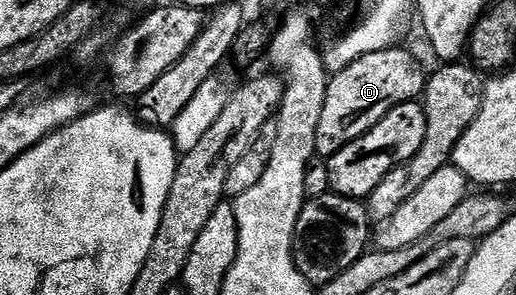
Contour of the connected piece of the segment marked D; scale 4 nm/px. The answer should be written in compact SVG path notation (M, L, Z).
M399 49L366 54L341 72L330 75L321 120L317 120L315 153L318 157L332 158L345 144L369 132L369 128L376 126L393 107L416 101L422 95L425 70L423 74L422 64L409 51Z

